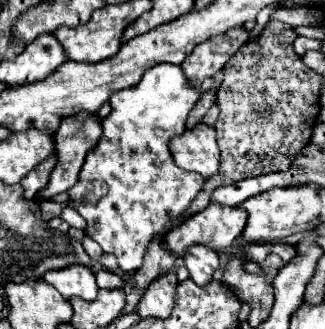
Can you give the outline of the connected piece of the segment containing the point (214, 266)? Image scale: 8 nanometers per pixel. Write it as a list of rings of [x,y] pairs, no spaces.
[[[192,246],[192,248],[188,248],[184,252],[182,260],[184,260],[184,266],[190,272],[190,278],[198,286],[208,284],[212,280],[212,272],[220,268],[218,254],[214,250],[210,250],[210,248],[204,248],[204,246]]]

